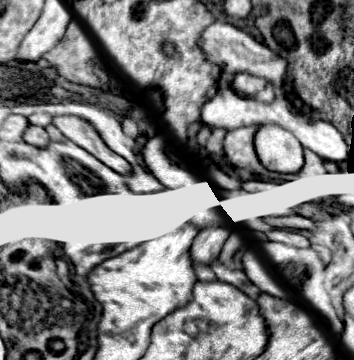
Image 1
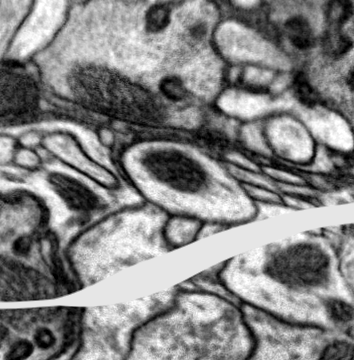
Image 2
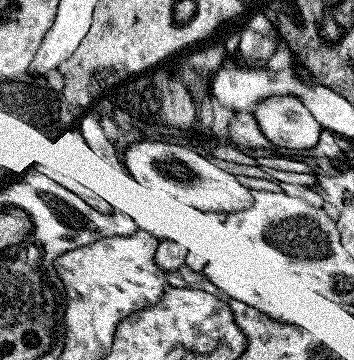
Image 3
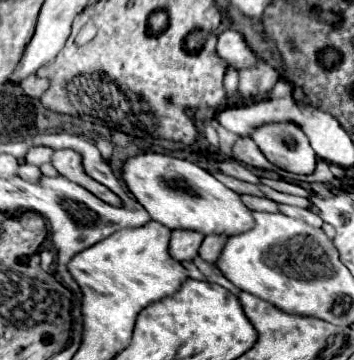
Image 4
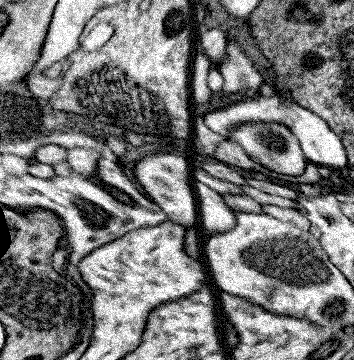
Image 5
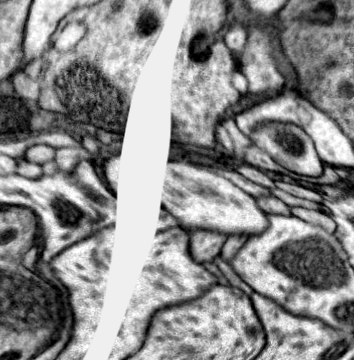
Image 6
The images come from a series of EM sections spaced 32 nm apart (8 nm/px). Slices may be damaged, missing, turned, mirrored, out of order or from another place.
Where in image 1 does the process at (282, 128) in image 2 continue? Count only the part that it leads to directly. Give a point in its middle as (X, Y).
(282, 152)

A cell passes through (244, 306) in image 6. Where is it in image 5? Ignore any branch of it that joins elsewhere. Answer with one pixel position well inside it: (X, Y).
(198, 342)

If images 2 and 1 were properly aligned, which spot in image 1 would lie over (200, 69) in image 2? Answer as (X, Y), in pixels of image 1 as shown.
(184, 76)

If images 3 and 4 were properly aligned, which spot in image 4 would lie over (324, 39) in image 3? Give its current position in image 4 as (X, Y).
(326, 63)

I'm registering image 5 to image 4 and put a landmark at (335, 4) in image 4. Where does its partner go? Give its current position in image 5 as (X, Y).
(321, 5)

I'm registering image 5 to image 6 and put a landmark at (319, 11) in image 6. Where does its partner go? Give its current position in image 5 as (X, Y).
(292, 10)

